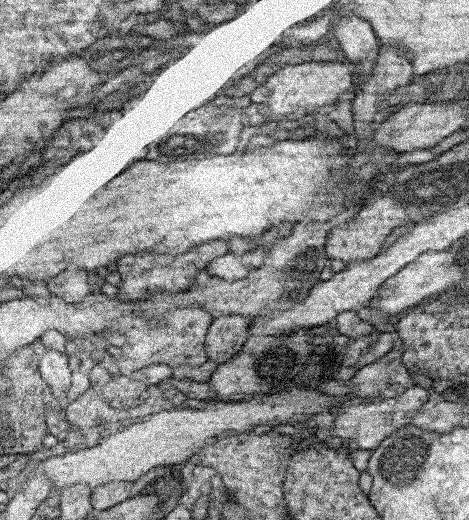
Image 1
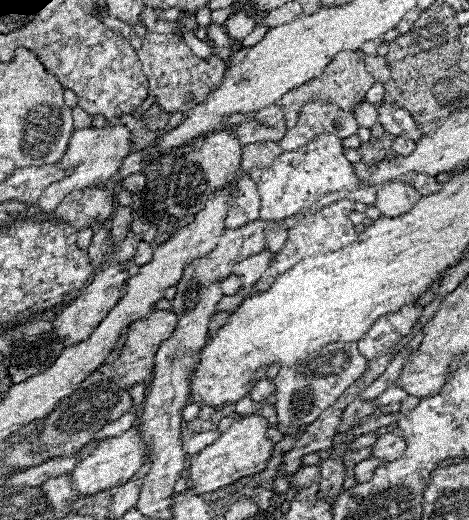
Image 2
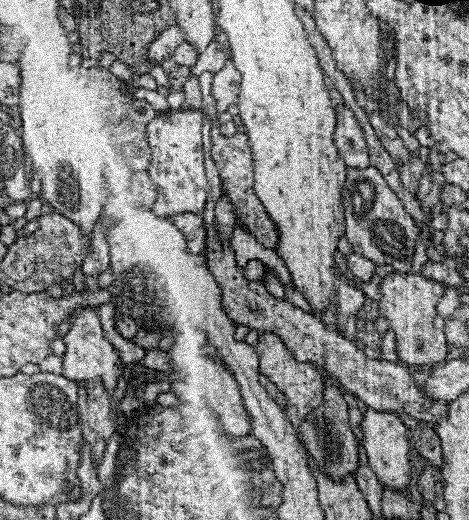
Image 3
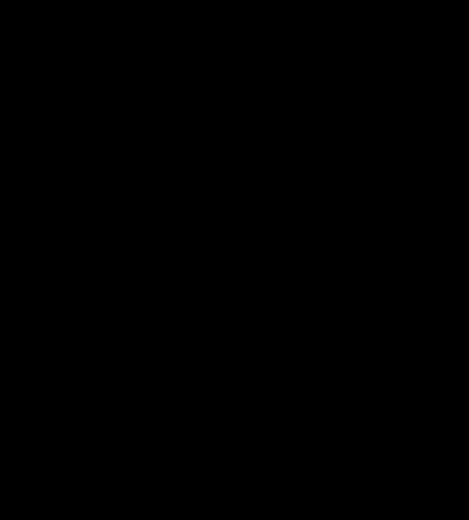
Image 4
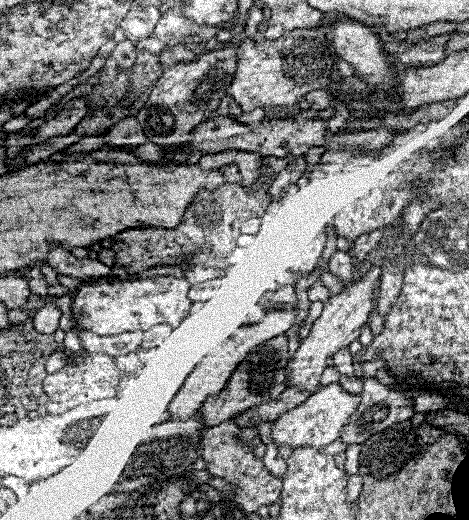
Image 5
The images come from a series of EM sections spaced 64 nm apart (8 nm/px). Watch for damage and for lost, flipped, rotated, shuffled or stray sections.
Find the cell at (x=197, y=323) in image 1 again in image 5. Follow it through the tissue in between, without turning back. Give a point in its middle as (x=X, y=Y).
(x=108, y=308)

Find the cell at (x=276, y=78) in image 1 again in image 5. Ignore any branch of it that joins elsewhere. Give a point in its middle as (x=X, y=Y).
(x=276, y=74)

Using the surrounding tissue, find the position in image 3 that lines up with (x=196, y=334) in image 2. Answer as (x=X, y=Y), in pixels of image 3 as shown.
(x=289, y=314)

